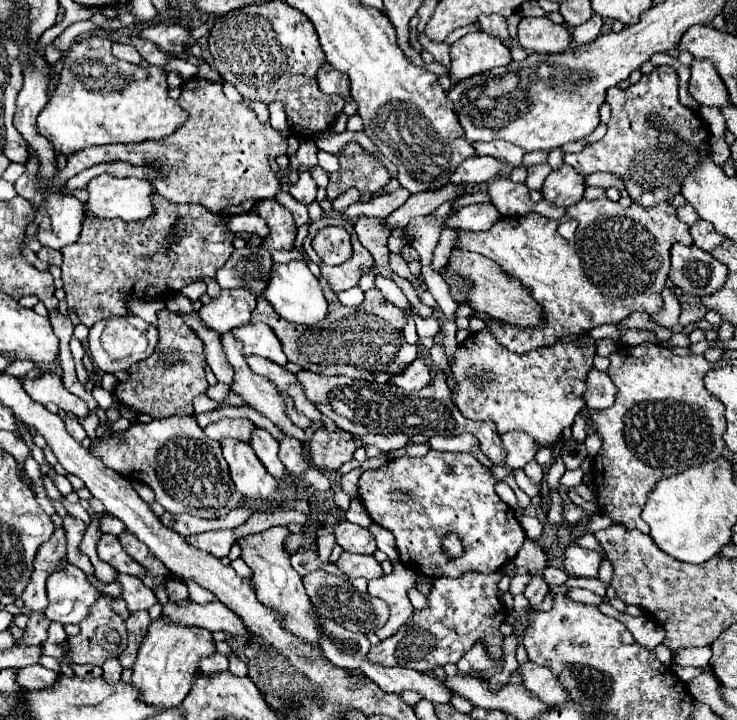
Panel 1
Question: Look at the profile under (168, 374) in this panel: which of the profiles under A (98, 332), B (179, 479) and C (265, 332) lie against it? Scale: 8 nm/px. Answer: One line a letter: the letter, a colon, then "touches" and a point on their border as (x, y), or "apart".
A: touches (152, 352)
B: touches (173, 415)
C: apart

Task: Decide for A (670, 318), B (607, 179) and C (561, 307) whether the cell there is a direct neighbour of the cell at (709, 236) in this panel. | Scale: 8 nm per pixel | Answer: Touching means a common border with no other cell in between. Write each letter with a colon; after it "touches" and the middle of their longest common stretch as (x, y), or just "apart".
A: apart
B: apart
C: touches (690, 235)

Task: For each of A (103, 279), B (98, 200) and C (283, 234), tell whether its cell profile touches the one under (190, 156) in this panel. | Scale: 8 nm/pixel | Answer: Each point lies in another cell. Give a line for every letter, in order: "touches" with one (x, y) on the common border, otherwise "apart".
A: touches (187, 204)
B: touches (152, 185)
C: touches (262, 200)

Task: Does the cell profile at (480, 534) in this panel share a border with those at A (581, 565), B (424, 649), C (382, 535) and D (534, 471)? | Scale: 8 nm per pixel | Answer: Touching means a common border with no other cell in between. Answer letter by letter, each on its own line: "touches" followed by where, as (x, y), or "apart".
A: apart
B: touches (465, 573)
C: touches (392, 535)
D: apart

